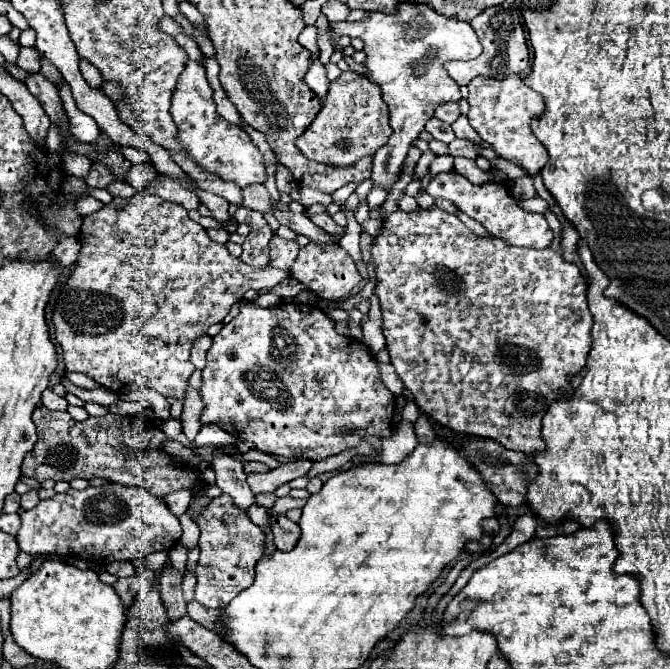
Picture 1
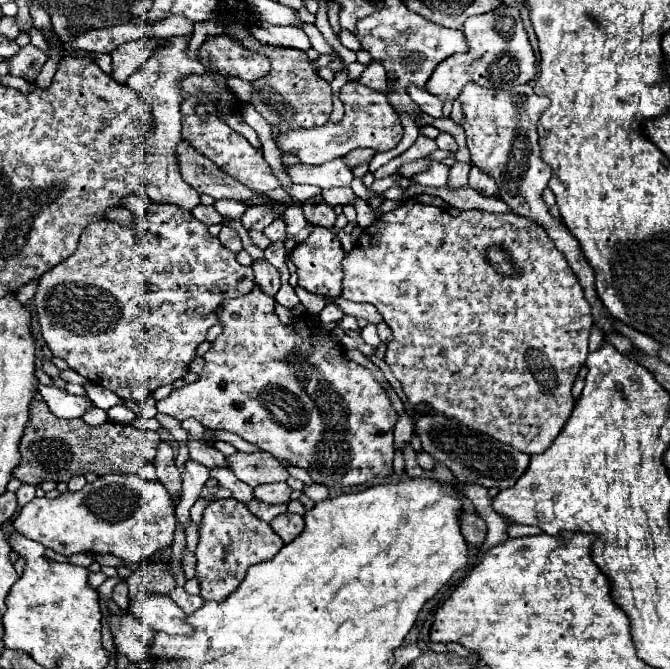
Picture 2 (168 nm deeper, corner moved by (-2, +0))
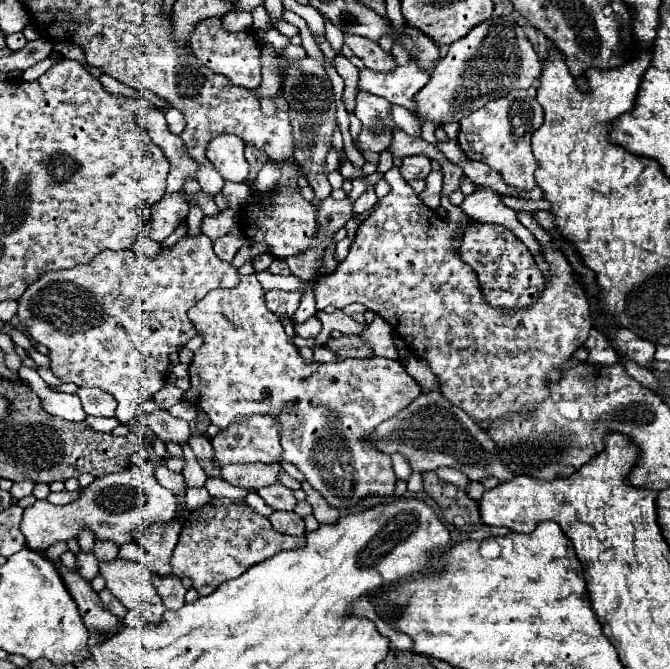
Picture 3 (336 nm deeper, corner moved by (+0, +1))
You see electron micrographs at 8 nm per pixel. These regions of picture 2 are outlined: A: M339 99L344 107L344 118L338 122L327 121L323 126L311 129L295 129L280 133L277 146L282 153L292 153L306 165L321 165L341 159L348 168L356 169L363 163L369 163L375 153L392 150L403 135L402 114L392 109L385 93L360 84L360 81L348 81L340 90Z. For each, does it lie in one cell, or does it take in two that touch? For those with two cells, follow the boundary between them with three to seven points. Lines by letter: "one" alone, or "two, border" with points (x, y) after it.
A: two, border (375, 152), (370, 148), (356, 148), (340, 158)

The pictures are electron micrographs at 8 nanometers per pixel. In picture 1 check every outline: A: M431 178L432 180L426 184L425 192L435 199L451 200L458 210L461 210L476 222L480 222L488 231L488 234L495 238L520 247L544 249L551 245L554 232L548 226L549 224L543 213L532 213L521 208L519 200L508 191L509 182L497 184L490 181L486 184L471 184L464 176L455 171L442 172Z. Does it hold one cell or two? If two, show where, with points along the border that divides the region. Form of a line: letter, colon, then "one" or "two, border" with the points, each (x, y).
A: one

